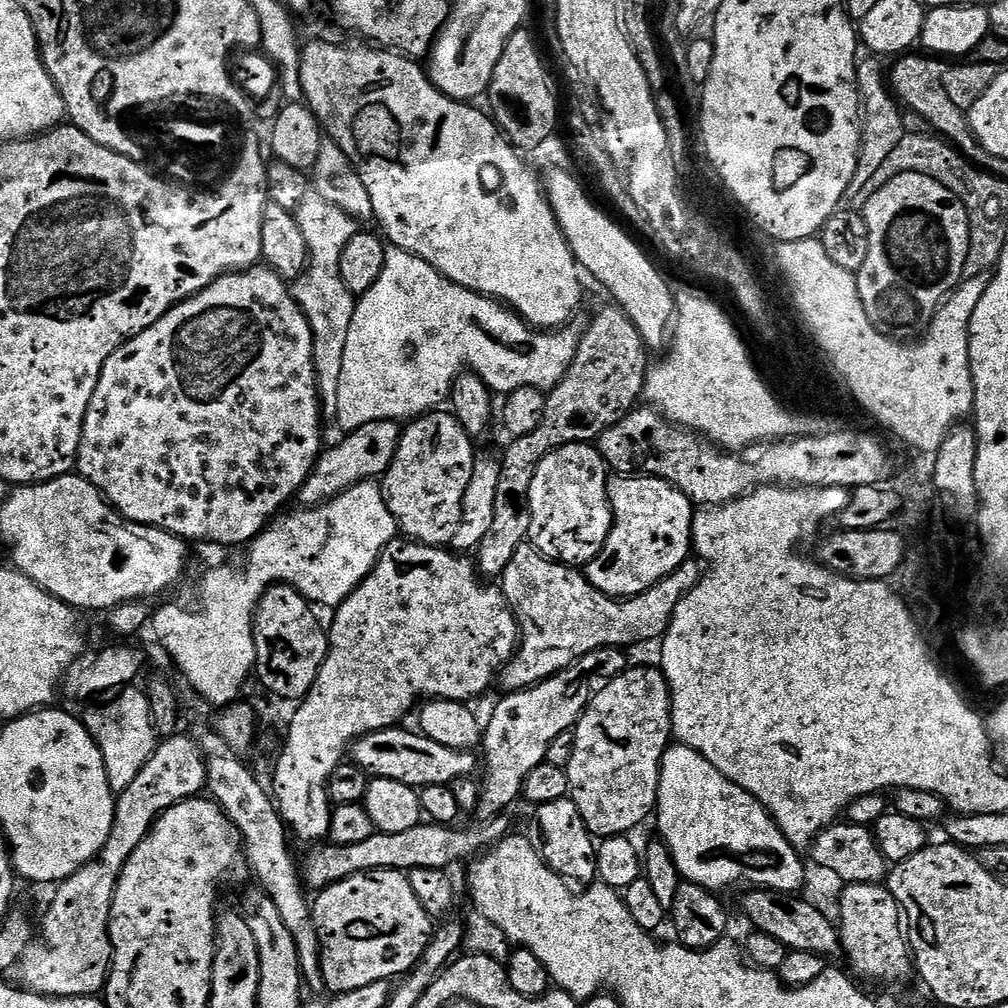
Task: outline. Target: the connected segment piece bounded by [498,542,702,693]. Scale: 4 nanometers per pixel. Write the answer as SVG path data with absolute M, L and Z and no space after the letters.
M525 542L518 550L514 550L514 558L510 558L510 566L506 566L502 577L502 591L508 600L509 608L516 614L516 623L520 626L522 639L516 655L509 660L498 677L499 687L504 687L505 693L521 692L523 688L533 688L535 684L557 676L562 670L599 648L628 650L631 644L648 644L651 640L663 641L678 602L682 602L682 598L686 598L686 594L690 594L690 590L698 586L701 575L701 561L689 558L682 562L682 566L678 566L678 570L650 586L650 590L637 596L617 598L599 592L583 571L548 560L538 549Z

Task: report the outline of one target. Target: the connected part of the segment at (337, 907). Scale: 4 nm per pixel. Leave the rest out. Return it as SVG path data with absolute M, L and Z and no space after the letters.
M379 868L373 872L359 872L342 882L319 889L317 900L311 901L312 917L320 935L320 965L327 991L332 994L353 992L370 982L403 977L420 963L426 946L432 940L433 917L422 910L422 902L414 898L414 889L407 875Z

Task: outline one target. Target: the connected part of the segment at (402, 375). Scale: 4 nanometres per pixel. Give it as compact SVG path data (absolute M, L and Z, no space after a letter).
M392 246L388 248L386 262L382 274L378 274L378 282L366 290L366 294L359 297L354 310L354 322L350 322L350 334L346 337L346 354L342 358L342 379L338 382L338 410L334 420L344 427L345 433L352 432L358 426L366 426L366 422L375 420L395 420L397 422L408 422L413 418L419 418L433 410L439 409L440 404L449 399L452 394L452 384L457 376L461 375L465 369L469 368L477 376L486 382L486 386L492 389L493 393L510 394L519 388L538 388L541 390L551 390L562 382L562 378L570 370L570 366L576 358L576 351L580 349L581 337L576 334L572 326L565 327L563 330L537 330L516 315L511 308L505 306L501 301L492 299L491 296L483 296L477 292L471 292L469 288L458 286L450 282L430 262L410 254L406 250Z

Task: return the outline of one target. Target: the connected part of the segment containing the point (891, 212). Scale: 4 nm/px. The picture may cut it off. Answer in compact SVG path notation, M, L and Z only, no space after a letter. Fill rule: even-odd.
M911 172L910 174L898 174L890 182L886 182L886 186L882 186L882 190L878 190L868 199L868 205L862 211L866 218L866 226L870 230L870 250L866 250L866 262L862 266L862 270L855 273L855 278L858 294L862 298L862 306L866 310L866 318L870 318L870 322L876 327L876 331L884 336L889 336L891 340L899 340L901 342L915 341L917 338L923 337L924 333L928 331L928 327L932 324L932 319L935 318L941 306L944 305L944 301L960 285L961 280L965 279L966 254L972 245L966 206L962 206L959 198L954 194L950 194L950 190L946 190L946 186L942 186L942 182L934 182L934 178L930 178L926 174L914 174Z

